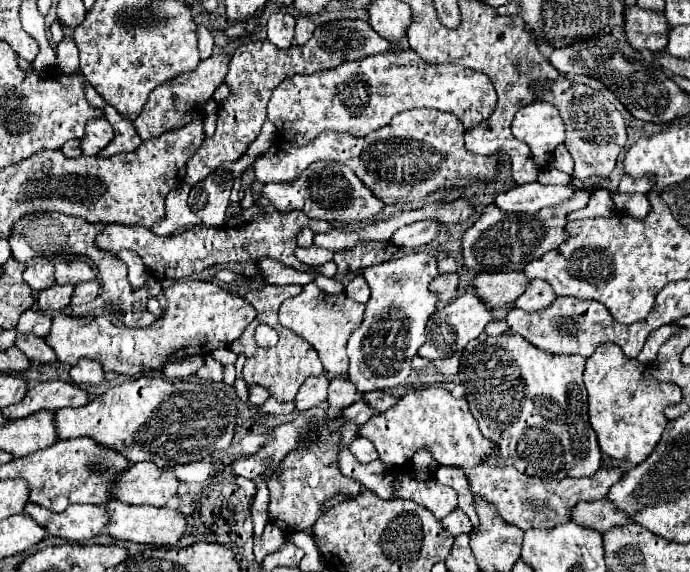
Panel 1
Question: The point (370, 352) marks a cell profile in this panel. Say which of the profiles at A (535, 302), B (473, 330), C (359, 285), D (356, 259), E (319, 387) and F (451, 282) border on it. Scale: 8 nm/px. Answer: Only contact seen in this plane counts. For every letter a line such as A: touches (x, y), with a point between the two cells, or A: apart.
A: apart
B: touches (425, 331)
C: touches (368, 287)
D: touches (378, 263)
E: apart
F: touches (435, 291)

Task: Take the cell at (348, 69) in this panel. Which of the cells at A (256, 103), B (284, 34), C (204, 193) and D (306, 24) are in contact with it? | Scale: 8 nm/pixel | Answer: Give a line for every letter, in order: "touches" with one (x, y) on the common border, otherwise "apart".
A: touches (321, 70)
B: apart
C: touches (274, 126)
D: apart

